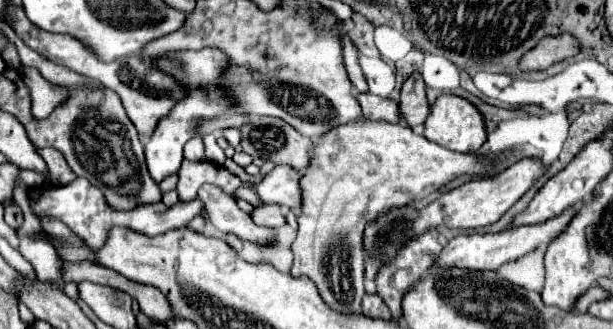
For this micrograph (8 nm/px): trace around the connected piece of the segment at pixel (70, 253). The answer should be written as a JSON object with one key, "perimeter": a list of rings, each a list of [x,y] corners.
{"perimeter":[[[45,218],[45,220],[41,220],[41,226],[43,226],[45,234],[49,234],[55,240],[55,248],[57,248],[61,260],[99,264],[97,256],[91,254],[91,250],[87,250],[87,246],[83,246],[79,242],[79,238],[75,238],[75,234],[71,234],[71,230],[67,226],[63,226],[63,222]]]}

